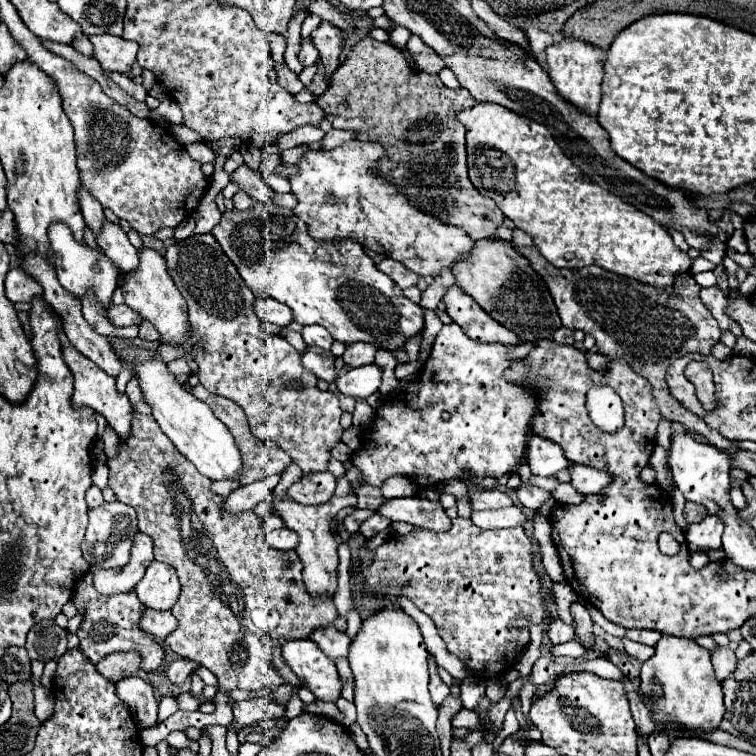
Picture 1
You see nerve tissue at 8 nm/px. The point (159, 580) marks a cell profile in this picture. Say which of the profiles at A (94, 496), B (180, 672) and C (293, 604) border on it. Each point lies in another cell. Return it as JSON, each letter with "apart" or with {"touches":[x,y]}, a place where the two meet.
{"A":"apart","B":"apart","C":{"touches":[177,578]}}

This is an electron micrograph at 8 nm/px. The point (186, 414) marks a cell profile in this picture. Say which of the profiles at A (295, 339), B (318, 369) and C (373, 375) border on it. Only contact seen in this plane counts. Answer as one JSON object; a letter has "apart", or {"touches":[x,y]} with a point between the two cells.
{"A":"apart","B":"apart","C":"apart"}

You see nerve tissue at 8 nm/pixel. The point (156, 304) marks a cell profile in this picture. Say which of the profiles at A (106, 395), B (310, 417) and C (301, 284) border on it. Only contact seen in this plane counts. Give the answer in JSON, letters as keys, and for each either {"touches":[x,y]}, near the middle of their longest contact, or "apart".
{"A":"apart","B":{"touches":[181,296]},"C":"apart"}

